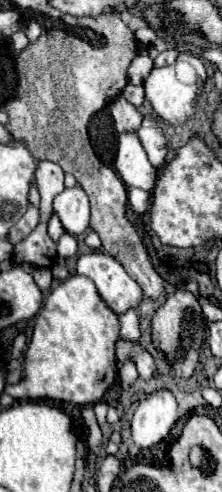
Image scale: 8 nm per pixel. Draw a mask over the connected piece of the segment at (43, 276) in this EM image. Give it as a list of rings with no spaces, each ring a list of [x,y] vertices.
[[[36,267],[36,269],[32,271],[32,277],[34,277],[36,285],[38,285],[42,291],[46,291],[46,289],[50,287],[50,283],[52,283],[52,273],[50,273],[48,267],[44,267],[44,269]]]

